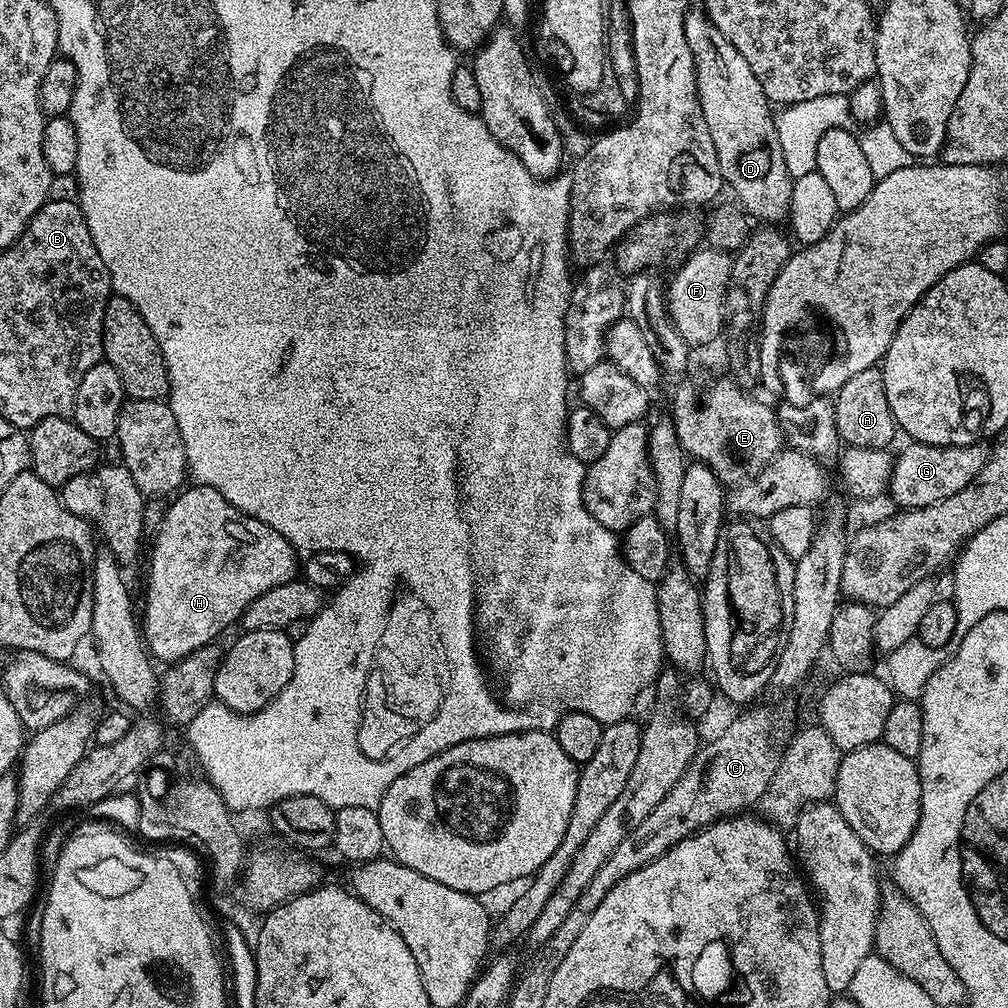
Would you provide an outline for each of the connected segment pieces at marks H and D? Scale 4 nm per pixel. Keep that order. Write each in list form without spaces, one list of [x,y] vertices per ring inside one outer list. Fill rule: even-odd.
[[[193,483],[173,500],[176,501],[165,507],[160,527],[154,532],[156,541],[148,560],[148,589],[144,592],[144,622],[142,618],[142,639],[149,653],[157,661],[164,660],[165,665],[174,664],[194,650],[213,643],[215,636],[222,635],[239,621],[254,598],[262,598],[266,590],[290,582],[298,572],[297,549],[278,530],[270,530],[266,522],[242,514],[218,490]]]
[[[689,9],[683,25],[686,42],[694,54],[699,105],[714,141],[725,185],[732,188],[737,203],[751,219],[764,224],[779,223],[787,217],[794,177],[786,167],[772,105],[746,58],[703,11]]]

